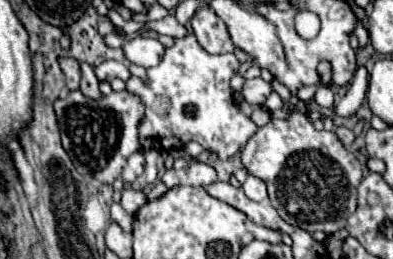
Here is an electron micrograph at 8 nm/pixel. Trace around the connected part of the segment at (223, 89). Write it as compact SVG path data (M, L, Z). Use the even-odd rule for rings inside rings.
M193 34L175 40L171 48L165 50L165 56L157 68L147 70L147 80L129 78L127 90L135 92L145 104L145 122L139 128L141 150L147 152L153 144L159 144L165 150L181 148L189 140L199 142L203 148L213 150L221 160L237 154L247 140L257 132L257 126L251 118L243 116L235 104L233 90L229 86L231 76L239 70L239 60L235 54L213 56L205 52ZM159 96L169 98L169 112L159 116L155 112L155 102Z

